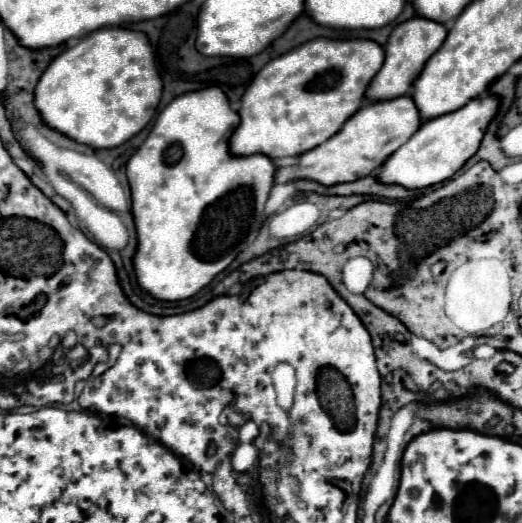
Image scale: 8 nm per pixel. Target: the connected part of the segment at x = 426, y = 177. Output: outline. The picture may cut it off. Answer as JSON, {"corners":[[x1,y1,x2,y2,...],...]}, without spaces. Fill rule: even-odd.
{"corners":[[483,93,455,113,447,113,443,117,435,117,435,121,421,123,413,137,383,161,383,165,375,173,375,181,383,185,395,183,405,189,423,189,449,179,477,151,489,121,497,113,497,107,499,99,495,95]]}

